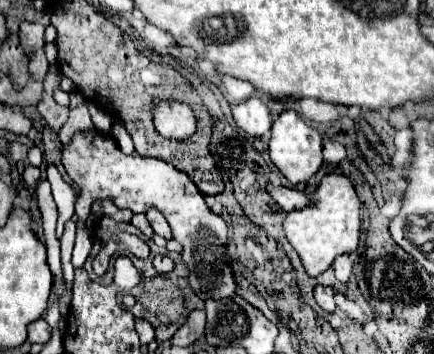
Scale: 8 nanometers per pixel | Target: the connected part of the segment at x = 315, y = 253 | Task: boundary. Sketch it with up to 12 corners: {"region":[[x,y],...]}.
{"region":[[324,176],[308,204],[296,188],[266,190],[308,276],[358,248],[352,182]]}

